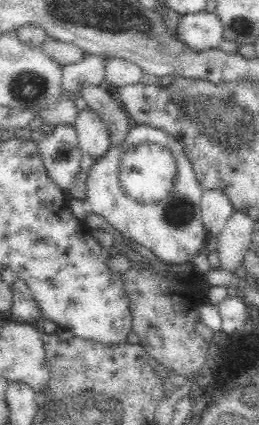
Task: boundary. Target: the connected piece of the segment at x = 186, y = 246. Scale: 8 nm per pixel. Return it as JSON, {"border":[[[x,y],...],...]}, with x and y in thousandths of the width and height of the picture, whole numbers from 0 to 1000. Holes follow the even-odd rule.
{"border":[[[517,292],[475,329],[463,341],[432,344],[402,369],[371,376],[340,402],[332,471],[347,475],[351,496],[394,506],[483,562],[502,560],[533,579],[579,586],[618,614],[664,621],[741,616],[772,586],[803,584],[819,574],[784,525],[772,487],[784,445],[772,424],[757,421],[757,405],[734,374],[714,365],[710,346],[676,322],[560,292]],[[556,332],[641,346],[680,374],[680,435],[656,449],[656,459],[618,478],[517,473],[490,461],[459,433],[456,388],[471,365]]]}

